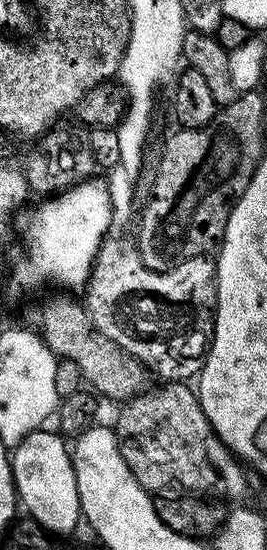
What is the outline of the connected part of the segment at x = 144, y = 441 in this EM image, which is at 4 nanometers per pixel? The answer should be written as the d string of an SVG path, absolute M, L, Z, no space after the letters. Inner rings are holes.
M175 380L170 384L159 384L154 388L148 388L142 394L130 399L122 407L119 414L119 426L117 434L122 441L119 443L121 456L125 464L133 472L137 484L156 499L160 498L186 498L188 496L208 496L216 494L216 499L232 498L232 503L243 504L251 494L251 478L248 467L240 462L216 436L215 429L209 424L205 412L199 403L199 395L190 385Z

